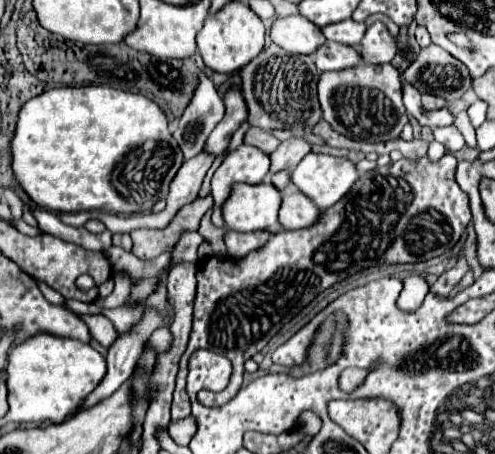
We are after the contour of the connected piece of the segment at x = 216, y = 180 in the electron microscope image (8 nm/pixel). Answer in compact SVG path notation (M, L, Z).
M244 143L238 149L230 151L212 177L214 205L220 207L224 203L232 183L238 183L238 181L260 183L266 177L268 167L270 167L270 159L258 147L250 147Z

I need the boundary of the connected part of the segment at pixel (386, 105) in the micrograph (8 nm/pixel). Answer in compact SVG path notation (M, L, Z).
M390 63L358 65L350 69L322 73L318 81L318 99L324 119L332 125L332 129L354 141L390 141L396 139L402 127L408 123L408 113L402 103L400 73L396 75L396 69Z

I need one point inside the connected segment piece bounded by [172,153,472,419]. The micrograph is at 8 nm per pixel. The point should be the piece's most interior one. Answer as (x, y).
(408, 211)

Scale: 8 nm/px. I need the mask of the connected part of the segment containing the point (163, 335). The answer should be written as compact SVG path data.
M160 327L158 331L154 331L154 335L150 335L148 339L148 345L156 349L156 353L162 353L170 347L172 343L172 335L170 335L169 327Z

